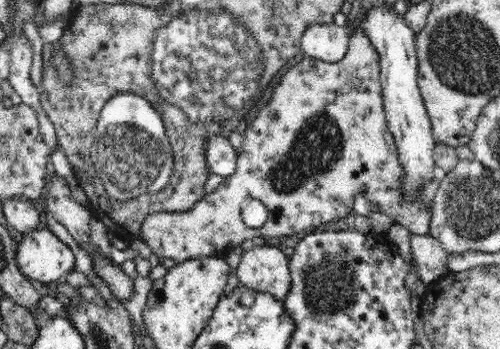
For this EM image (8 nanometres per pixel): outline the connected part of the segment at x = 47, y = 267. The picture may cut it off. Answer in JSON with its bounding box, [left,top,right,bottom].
[16,229,76,284]

